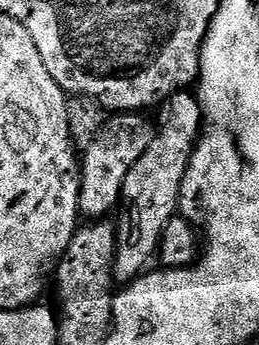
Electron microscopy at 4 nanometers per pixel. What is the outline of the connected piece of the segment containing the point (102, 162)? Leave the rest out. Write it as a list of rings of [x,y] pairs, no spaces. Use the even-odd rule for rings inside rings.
[[[117,112],[106,117],[100,132],[80,155],[81,191],[79,192],[79,214],[85,220],[105,220],[120,207],[123,180],[135,165],[135,160],[147,152],[155,133],[152,117],[141,112]]]

